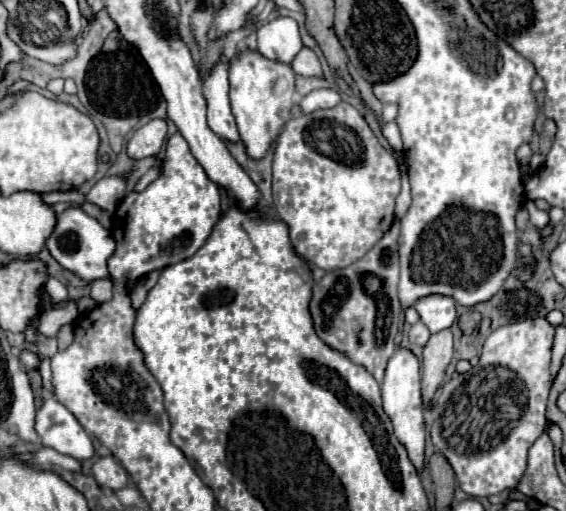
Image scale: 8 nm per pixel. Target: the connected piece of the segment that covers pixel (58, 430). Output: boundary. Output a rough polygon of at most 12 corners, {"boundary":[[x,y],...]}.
{"boundary":[[55,398],[35,414],[43,446],[85,460],[91,438]]}

